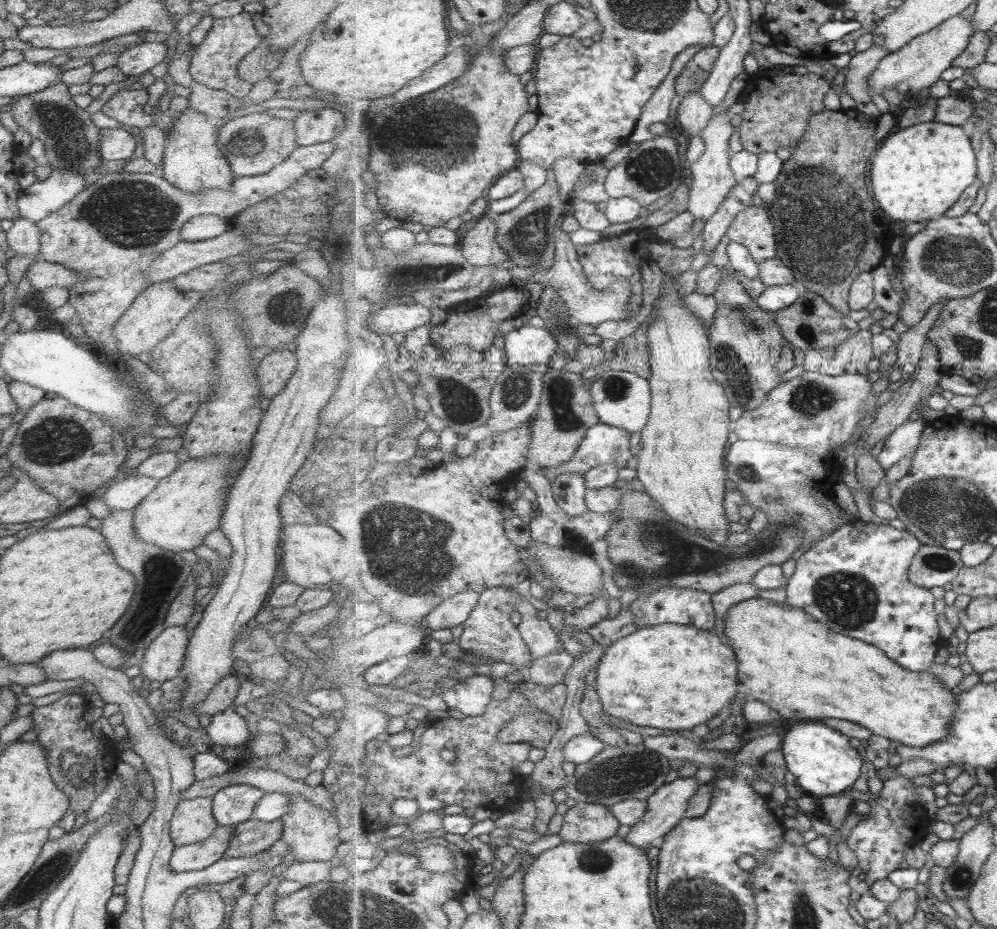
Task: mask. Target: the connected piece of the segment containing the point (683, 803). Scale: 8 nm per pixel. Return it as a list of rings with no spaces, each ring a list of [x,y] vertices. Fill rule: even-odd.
[[[672,777],[668,779],[659,788],[659,791],[649,798],[650,809],[648,809],[646,817],[631,828],[631,832],[627,835],[625,840],[641,848],[648,845],[660,844],[668,834],[672,833],[674,828],[677,828],[678,824],[682,824],[684,818],[687,818],[688,807],[690,807],[692,799],[694,799],[698,791],[700,791],[700,787],[702,787],[702,784],[694,777]]]

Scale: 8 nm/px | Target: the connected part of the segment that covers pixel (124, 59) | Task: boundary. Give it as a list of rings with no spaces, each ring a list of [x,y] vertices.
[[[137,42],[123,51],[115,66],[128,77],[141,75],[160,64],[168,55],[168,46],[164,42]]]

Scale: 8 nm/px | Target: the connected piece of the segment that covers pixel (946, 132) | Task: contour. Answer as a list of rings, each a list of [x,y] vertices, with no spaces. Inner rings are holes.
[[[932,121],[898,130],[884,141],[872,164],[876,198],[890,214],[888,222],[905,225],[946,216],[962,195],[979,181],[979,156],[962,126]]]

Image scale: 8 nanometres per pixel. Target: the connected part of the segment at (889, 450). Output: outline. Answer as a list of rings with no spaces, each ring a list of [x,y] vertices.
[[[922,418],[916,421],[908,421],[890,435],[878,457],[886,472],[894,468],[894,465],[906,458],[906,456],[918,450],[920,444],[922,444],[924,430],[926,430],[929,422],[930,420],[926,421]]]

